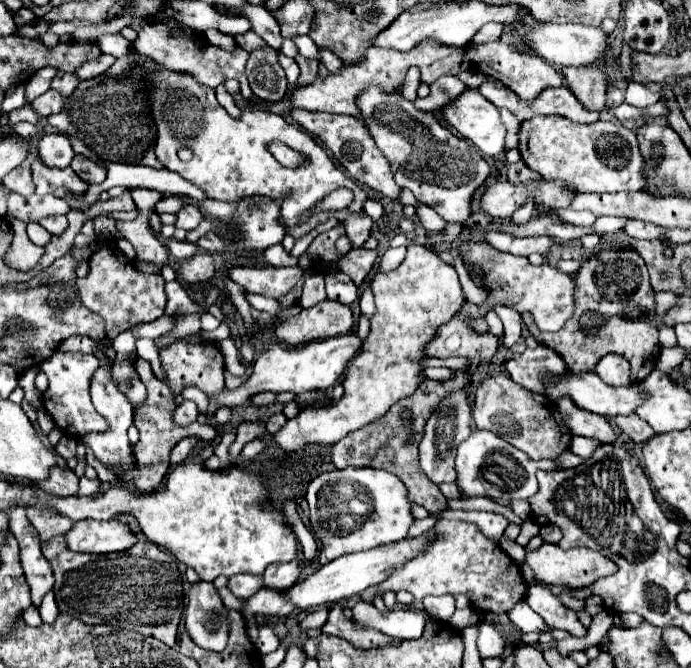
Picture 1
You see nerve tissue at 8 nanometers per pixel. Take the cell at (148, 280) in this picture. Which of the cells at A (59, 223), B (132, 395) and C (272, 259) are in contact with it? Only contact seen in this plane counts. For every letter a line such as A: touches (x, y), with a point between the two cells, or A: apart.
A: apart
B: touches (120, 333)
C: apart

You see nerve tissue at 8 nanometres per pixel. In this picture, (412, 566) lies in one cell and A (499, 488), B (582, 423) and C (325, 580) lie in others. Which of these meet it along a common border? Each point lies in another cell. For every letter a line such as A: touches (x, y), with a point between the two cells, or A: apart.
A: apart
B: apart
C: touches (400, 564)

